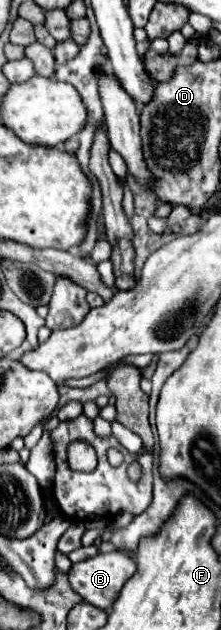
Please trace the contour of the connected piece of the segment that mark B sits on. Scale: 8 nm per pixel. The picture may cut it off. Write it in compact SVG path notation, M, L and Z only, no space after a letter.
M111 551L75 563L69 571L69 581L87 603L107 611L119 597L125 581L133 577L135 571L135 559L123 551Z

